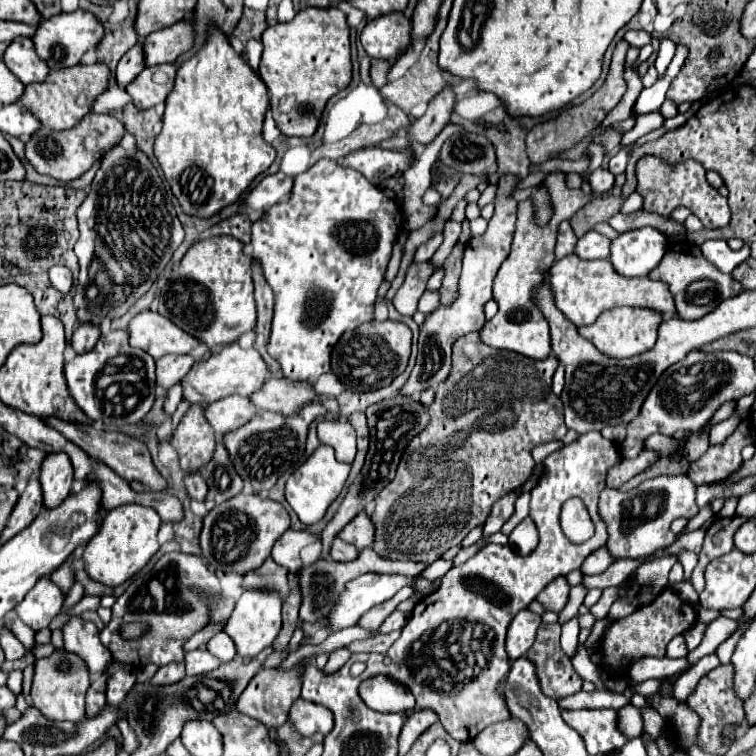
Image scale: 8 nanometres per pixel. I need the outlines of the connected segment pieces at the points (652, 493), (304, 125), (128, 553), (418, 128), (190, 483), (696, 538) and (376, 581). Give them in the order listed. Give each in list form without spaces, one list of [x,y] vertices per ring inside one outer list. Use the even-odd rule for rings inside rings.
[[[663,475],[641,483],[629,493],[617,489],[603,489],[599,497],[599,517],[607,525],[607,551],[613,561],[619,559],[649,559],[657,551],[671,547],[677,535],[671,533],[671,523],[677,517],[691,519],[697,515],[699,507],[695,503],[695,485],[687,475]]]
[[[307,7],[289,23],[267,27],[261,41],[263,57],[259,75],[267,85],[279,131],[287,137],[313,137],[327,101],[351,83],[351,43],[345,13],[337,7]],[[283,97],[297,101],[293,111],[279,113],[279,101]]]
[[[123,505],[111,509],[101,523],[99,537],[95,537],[95,541],[89,541],[83,551],[83,563],[89,577],[109,587],[117,587],[131,579],[159,551],[157,541],[159,525],[161,525],[159,515],[143,505]]]
[[[451,85],[451,89],[443,89],[443,93],[439,93],[439,97],[433,97],[433,101],[429,103],[429,109],[423,117],[419,117],[415,123],[411,123],[409,137],[415,143],[429,145],[439,135],[439,131],[449,123],[453,105],[455,105],[455,89]]]
[[[191,473],[189,477],[185,477],[185,489],[187,489],[189,497],[195,501],[205,501],[205,497],[207,497],[207,483],[203,481],[203,477],[199,473]]]
[[[697,529],[697,531],[689,533],[689,535],[679,537],[679,541],[677,541],[677,543],[675,543],[675,545],[673,545],[669,551],[671,551],[671,553],[679,553],[681,549],[689,549],[689,551],[699,553],[699,551],[701,551],[703,537],[705,537],[705,531],[703,531],[703,529]]]
[[[365,573],[347,583],[347,589],[339,595],[337,605],[331,609],[325,623],[331,627],[331,631],[351,627],[365,611],[391,599],[401,587],[411,587],[415,579],[417,577]]]

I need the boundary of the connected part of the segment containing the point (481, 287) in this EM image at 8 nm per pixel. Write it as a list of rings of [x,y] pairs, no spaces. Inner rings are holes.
[[[505,175],[505,177],[499,179],[499,191],[497,191],[497,199],[495,199],[495,215],[491,217],[489,227],[483,235],[471,239],[465,247],[463,273],[461,273],[461,279],[459,279],[459,297],[451,307],[441,305],[437,311],[427,315],[425,323],[421,325],[417,363],[411,371],[409,381],[399,391],[401,395],[415,395],[415,393],[421,393],[425,389],[433,389],[441,381],[445,381],[445,377],[451,371],[451,345],[459,337],[463,337],[471,331],[479,331],[485,325],[483,307],[491,299],[493,279],[495,279],[501,263],[507,259],[509,249],[511,249],[511,241],[513,241],[515,219],[517,219],[515,217],[517,201],[513,201],[509,195],[515,191],[517,183],[519,183],[519,177],[511,177],[511,175]]]

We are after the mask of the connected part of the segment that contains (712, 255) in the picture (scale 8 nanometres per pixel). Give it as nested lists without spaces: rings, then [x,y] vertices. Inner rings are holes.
[[[719,239],[719,241],[705,241],[701,245],[701,253],[723,273],[731,273],[739,265],[739,261],[745,261],[751,255],[751,247],[749,243],[745,243],[739,251],[733,251],[725,241]]]

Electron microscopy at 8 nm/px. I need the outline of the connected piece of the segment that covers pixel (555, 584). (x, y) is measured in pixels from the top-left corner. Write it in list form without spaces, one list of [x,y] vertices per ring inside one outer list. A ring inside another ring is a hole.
[[[557,577],[555,581],[551,581],[551,585],[547,585],[547,589],[543,589],[543,593],[539,593],[537,601],[545,607],[545,611],[559,613],[567,603],[567,595],[569,583],[565,581],[565,577]]]

